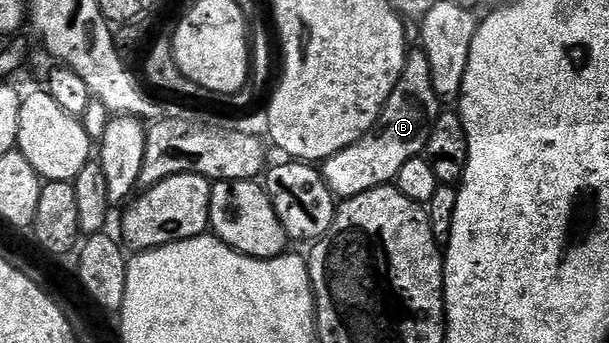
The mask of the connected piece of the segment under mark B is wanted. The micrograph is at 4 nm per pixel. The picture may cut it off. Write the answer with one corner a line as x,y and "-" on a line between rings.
422,51
409,52
404,58
402,75
398,79
394,91
390,91
390,99
386,99
386,103
371,131
362,135
362,139
358,139
358,143
338,151
338,155
330,155
330,159
326,159
322,163
322,172
332,194
338,199
347,199
354,195
362,195
362,191
370,191
379,185
393,184
398,171
402,171
402,166
409,159
414,159
423,154
426,143
430,139
432,125
441,112
442,102
434,91
434,83
430,75
430,63
426,59
426,55

